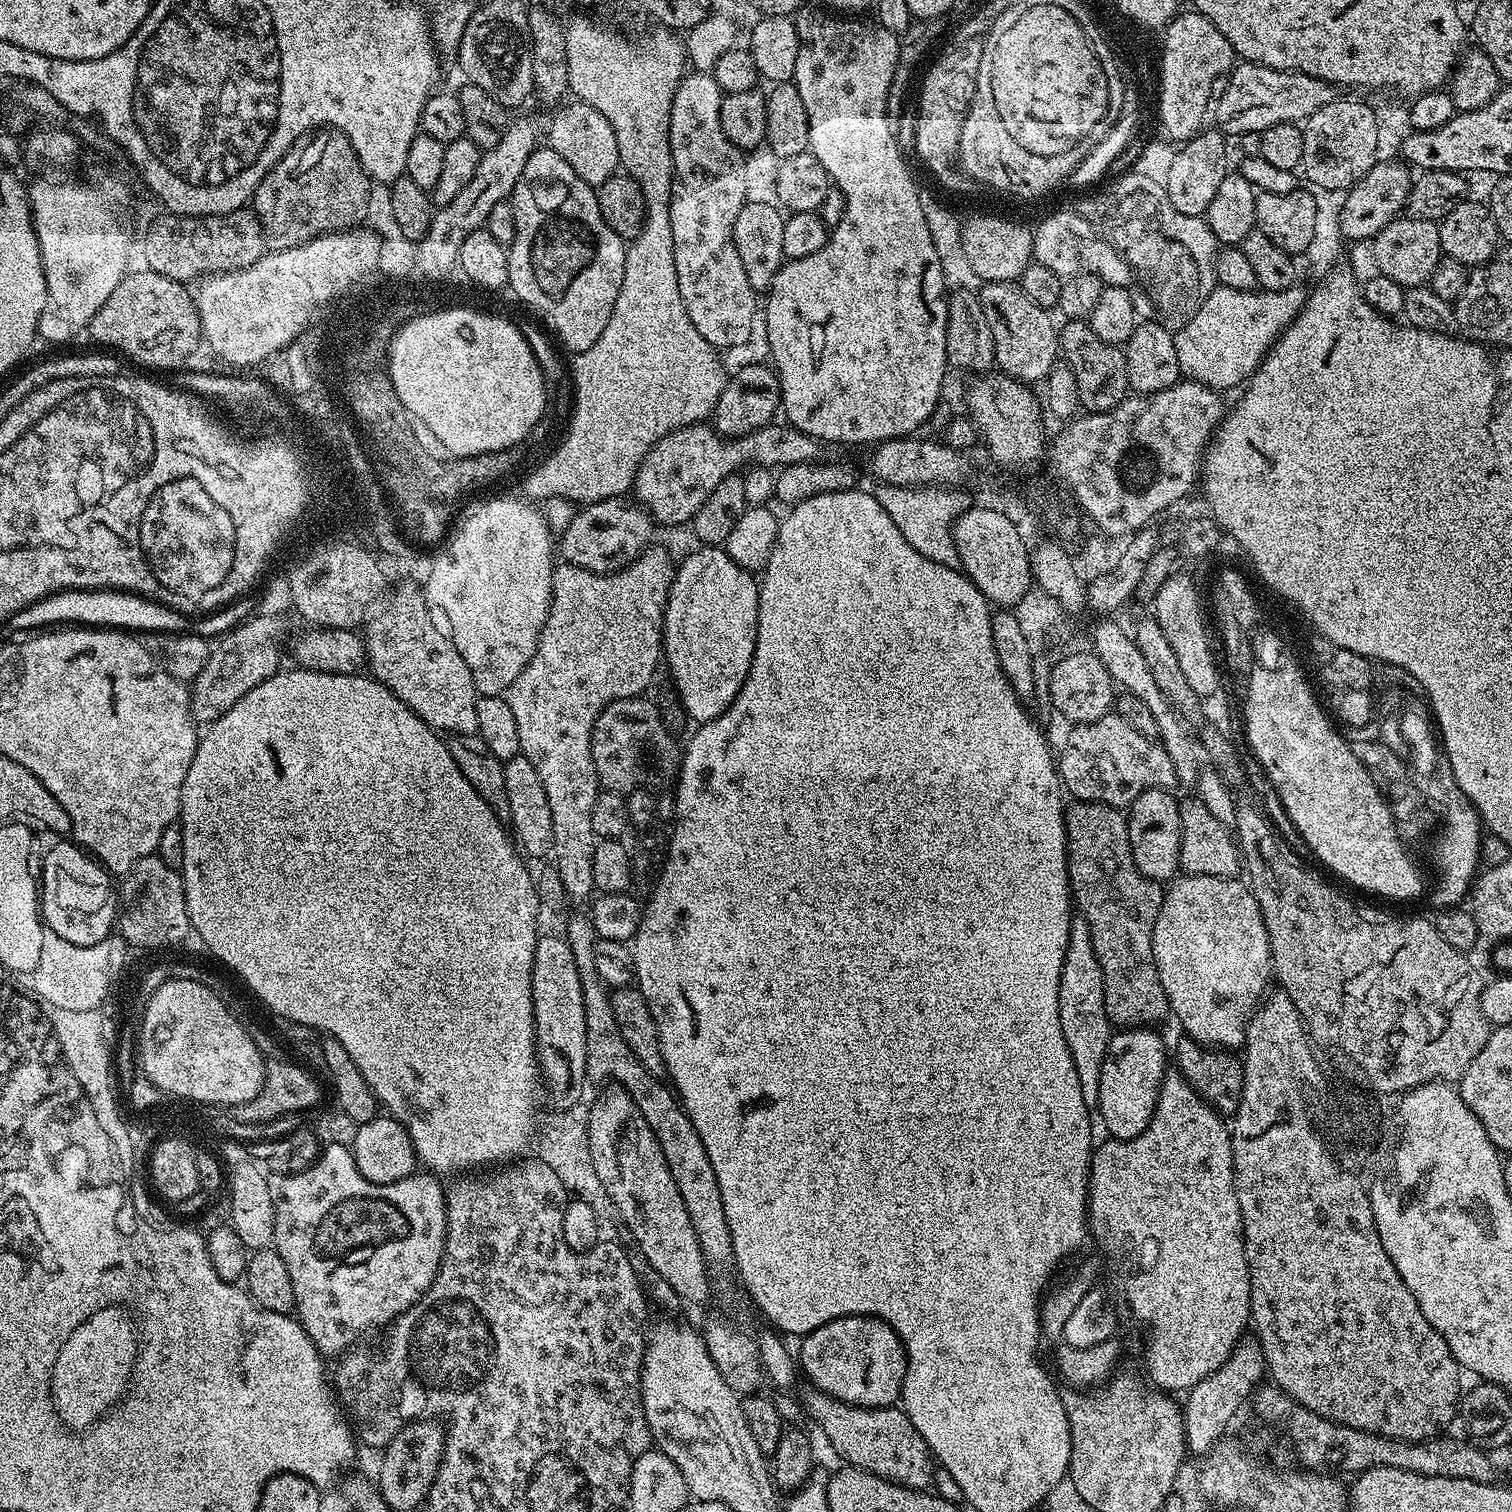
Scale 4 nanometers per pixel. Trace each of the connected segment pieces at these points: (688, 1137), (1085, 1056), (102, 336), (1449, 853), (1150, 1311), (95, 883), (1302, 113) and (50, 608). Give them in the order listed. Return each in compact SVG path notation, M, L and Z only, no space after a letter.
M587 911L570 912L567 913L566 939L570 950L574 950L574 962L578 962L578 978L582 982L582 1002L586 1010L587 1079L615 1082L628 1092L661 1146L707 1263L712 1266L731 1265L733 1258L730 1226L726 1222L726 1210L722 1206L722 1190L718 1190L718 1178L714 1178L714 1166L710 1166L710 1154L706 1154L706 1146L698 1130L694 1130L694 1122L684 1111L675 1091L663 1079L651 1076L638 1062L638 1058L630 1054L630 1046L626 1046L626 1041L622 1039L622 1030L618 1030L618 1022L614 1022L610 989L598 974L598 966L594 966L594 950L598 937L591 915Z
M1079 914L1073 915L1070 940L1066 946L1066 958L1062 962L1062 978L1058 986L1058 1018L1062 1022L1062 1038L1066 1038L1070 1058L1074 1058L1074 1070L1078 1070L1078 1082L1082 1086L1082 1098L1089 1110L1095 1109L1098 1102L1098 1086L1102 1078L1102 1062L1106 1058L1108 1044L1114 1035L1114 1025L1110 1023L1106 1014L1102 966L1098 966L1098 958L1094 954L1094 942L1088 923L1084 916Z
M151 270L143 271L129 271L122 278L122 282L114 286L114 294L110 294L106 302L102 302L98 314L94 314L94 318L89 322L87 335L92 335L100 343L97 345L117 353L125 352L130 359L137 360L148 368L176 368L195 350L196 340L198 344L202 336L193 293L189 289L187 292L184 289L187 287L179 280L171 280Z
M1444 764L1438 770L1442 779L1442 794L1444 798L1444 820L1440 822L1442 835L1434 844L1434 864L1438 870L1437 883L1432 890L1431 902L1438 910L1461 905L1471 891L1480 868L1480 838L1482 835L1482 821L1469 799L1462 794L1452 776L1452 769Z
M1179 1074L1165 1075L1162 1086L1160 1087L1160 1097L1156 1103L1154 1114L1150 1118L1150 1122L1146 1126L1146 1130L1142 1130L1142 1134L1138 1134L1138 1138L1130 1138L1129 1140L1113 1140L1111 1138L1105 1139L1105 1144L1095 1149L1092 1153L1092 1162L1090 1165L1090 1175L1088 1178L1088 1202L1096 1203L1096 1216L1100 1216L1100 1220L1104 1220L1104 1225L1107 1228L1112 1228L1116 1240L1120 1240L1120 1244L1124 1244L1124 1248L1128 1251L1128 1272L1130 1278L1128 1285L1122 1289L1122 1295L1128 1299L1128 1304L1132 1307L1132 1312L1141 1320L1142 1323L1148 1327L1148 1353L1144 1356L1144 1364L1148 1367L1147 1379L1151 1381L1157 1389L1163 1390L1168 1394L1187 1393L1188 1389L1193 1388L1198 1382L1202 1382L1202 1378L1206 1378L1210 1374L1214 1374L1214 1370L1218 1370L1218 1366L1222 1366L1222 1362L1226 1362L1226 1358L1230 1356L1237 1344L1240 1343L1242 1337L1245 1335L1244 1327L1247 1329L1250 1324L1250 1317L1252 1314L1252 1299L1250 1298L1250 1270L1246 1262L1246 1254L1244 1253L1244 1227L1242 1226L1242 1214L1238 1206L1238 1194L1234 1186L1234 1174L1232 1173L1232 1138L1230 1135L1230 1128L1227 1123L1222 1119L1220 1113L1215 1112L1210 1105L1198 1095L1195 1090L1190 1086L1190 1082L1186 1082L1183 1076Z
M56 844L44 856L44 873L38 876L40 914L54 934L78 946L94 946L113 935L118 920L118 892L113 877L79 844Z
M1248 61L1237 63L1229 75L1230 85L1224 95L1217 99L1214 116L1216 112L1217 125L1225 135L1232 138L1238 138L1244 133L1262 133L1274 125L1303 123L1340 94L1335 85L1312 75L1274 70L1273 67Z
M73 590L54 592L42 600L36 600L8 619L7 627L12 627L16 634L24 634L27 628L44 630L49 626L99 626L104 630L127 630L132 634L140 632L168 632L180 634L185 631L185 613L175 608L159 604L147 596L138 596L135 592L123 590Z

